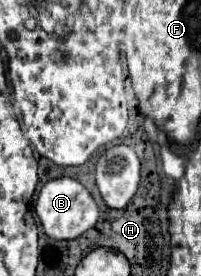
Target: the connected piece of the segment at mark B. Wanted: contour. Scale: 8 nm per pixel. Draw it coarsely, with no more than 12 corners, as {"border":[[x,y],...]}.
{"border":[[47,182],[35,202],[53,240],[75,240],[99,208],[83,184]]}

